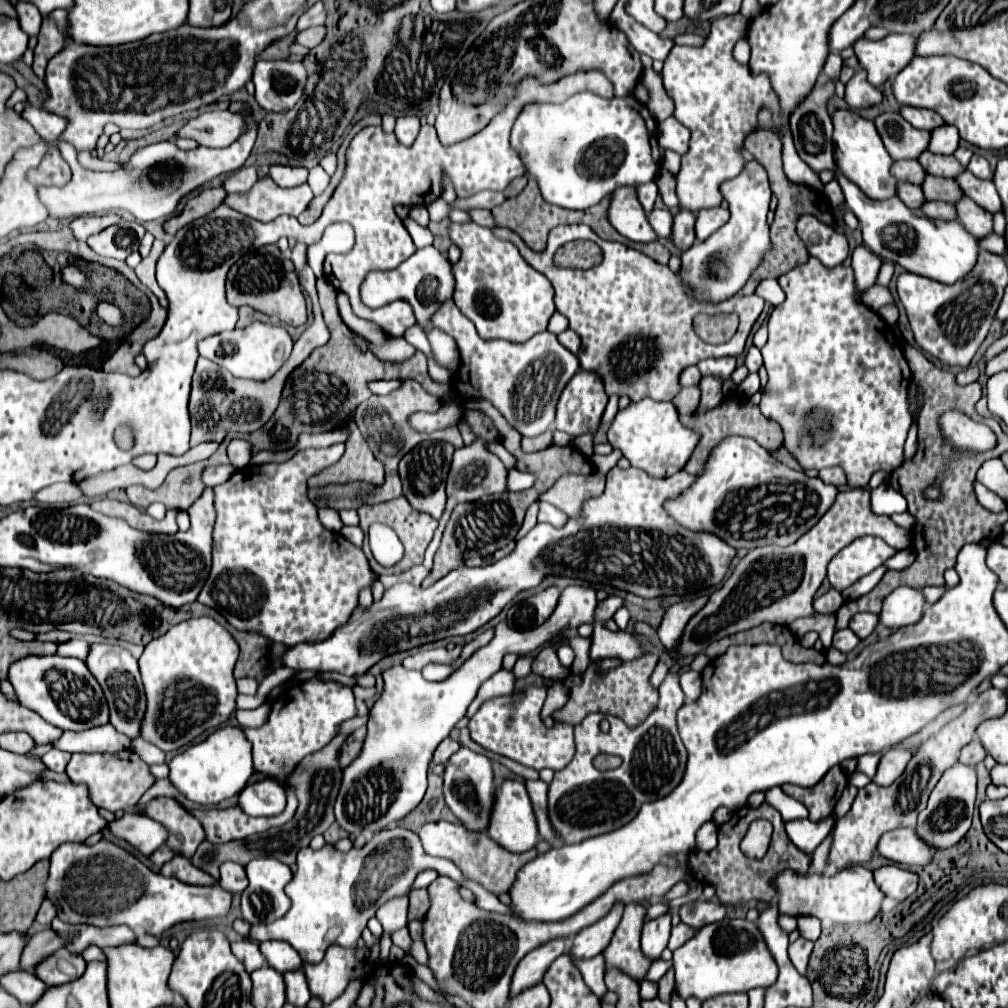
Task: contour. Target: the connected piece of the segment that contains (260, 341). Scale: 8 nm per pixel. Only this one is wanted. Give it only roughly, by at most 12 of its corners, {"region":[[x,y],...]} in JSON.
{"region":[[253,322],[197,344],[199,356],[237,378],[269,380],[293,340]]}

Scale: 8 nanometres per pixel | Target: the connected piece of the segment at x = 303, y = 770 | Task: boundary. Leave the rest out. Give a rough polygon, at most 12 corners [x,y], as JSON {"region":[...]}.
{"region":[[347,736],[293,772],[299,808],[279,830],[227,844],[203,842],[193,866],[219,880],[227,860],[245,866],[297,850],[335,822]]}

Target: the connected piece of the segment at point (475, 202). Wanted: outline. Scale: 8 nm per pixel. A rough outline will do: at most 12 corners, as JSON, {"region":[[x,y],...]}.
{"region":[[503,192],[475,194],[467,200],[457,198],[453,206],[461,210],[493,210],[507,198]]}

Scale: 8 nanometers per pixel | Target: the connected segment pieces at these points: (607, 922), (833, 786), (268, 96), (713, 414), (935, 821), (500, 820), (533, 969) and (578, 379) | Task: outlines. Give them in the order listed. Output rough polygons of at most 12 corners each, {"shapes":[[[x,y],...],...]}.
{"shapes":[[[623,904],[575,934],[575,960],[601,954],[621,920]],[[841,766],[813,788],[785,784],[787,796],[803,802],[817,822],[833,812],[849,782]],[[259,60],[255,100],[285,114],[303,98],[303,62]],[[741,394],[711,410],[681,416],[701,434],[685,472],[705,470],[729,436],[757,440],[771,454],[785,444],[781,426]],[[977,774],[941,776],[917,832],[941,850],[971,828]],[[523,782],[497,790],[489,838],[509,852],[539,844]],[[567,938],[529,952],[513,974],[515,992],[541,982],[547,968],[567,952]],[[579,370],[561,392],[553,426],[597,432],[607,396]]]}

